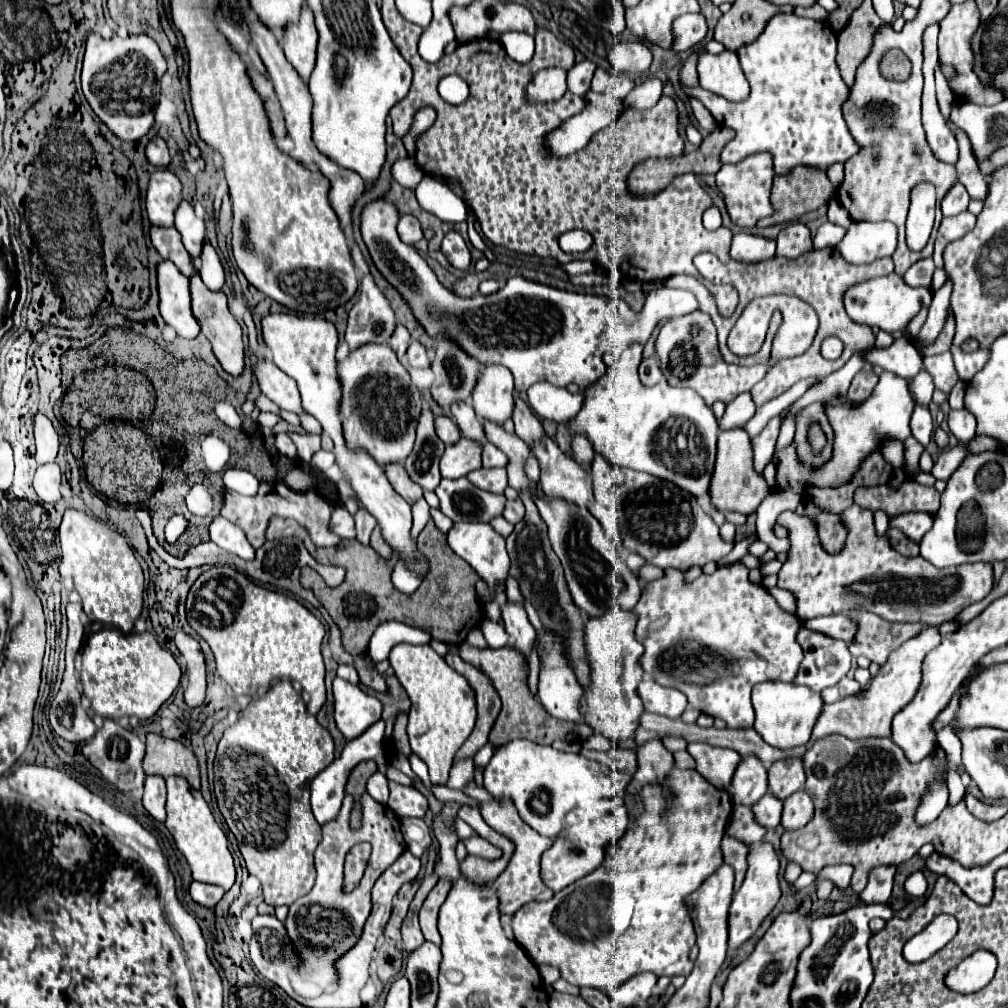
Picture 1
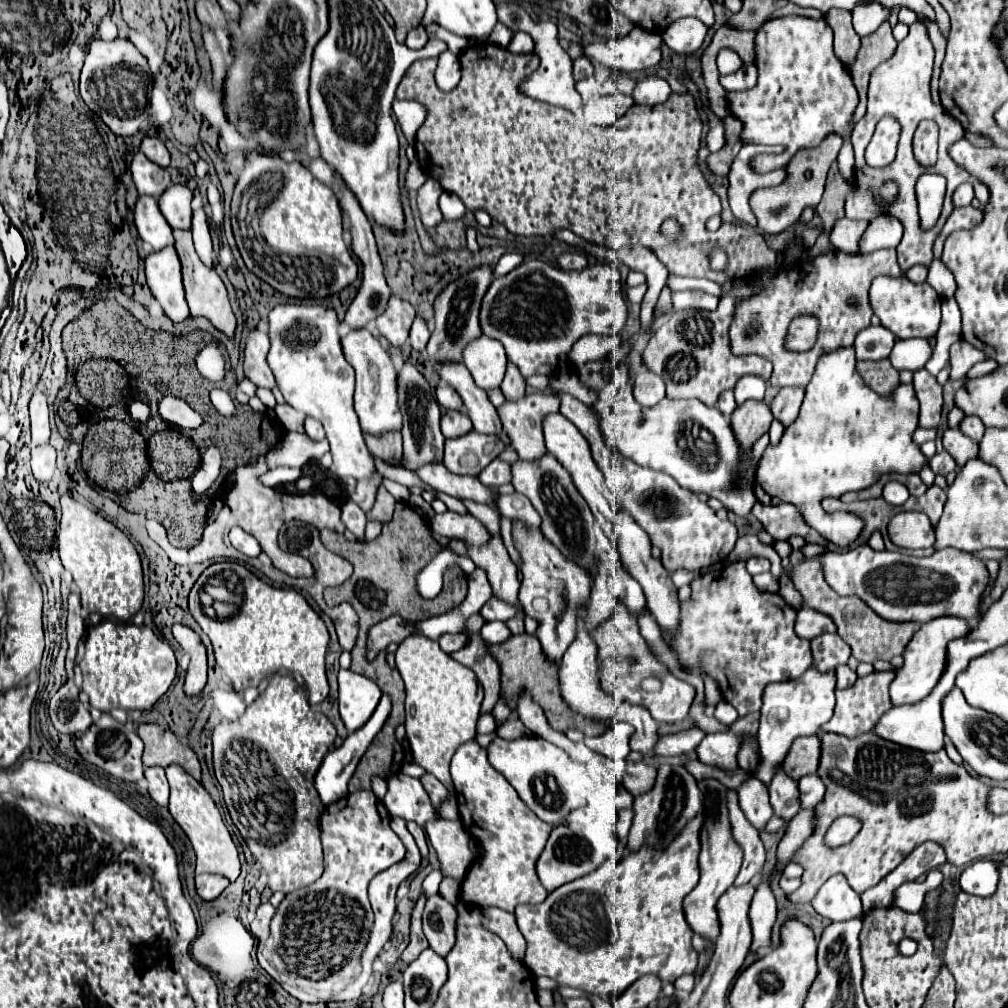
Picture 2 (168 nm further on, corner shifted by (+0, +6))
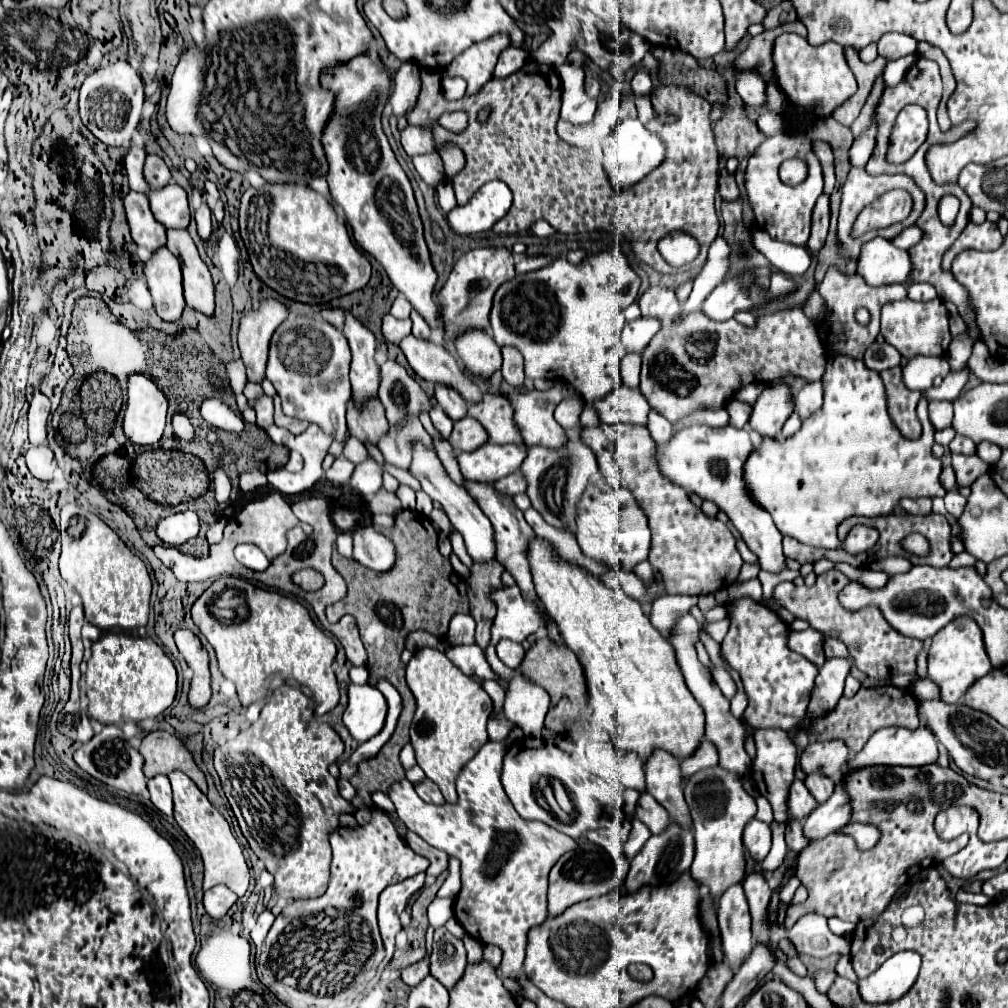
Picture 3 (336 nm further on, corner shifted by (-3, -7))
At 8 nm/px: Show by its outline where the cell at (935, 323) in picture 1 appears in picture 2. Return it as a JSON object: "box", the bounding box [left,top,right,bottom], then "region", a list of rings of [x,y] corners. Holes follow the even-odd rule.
{"box":[913,369,943,427],"region":[[[925,369],[915,373],[913,385],[917,391],[917,399],[921,403],[919,425],[937,427],[941,423],[941,411],[943,411],[943,387]]]}

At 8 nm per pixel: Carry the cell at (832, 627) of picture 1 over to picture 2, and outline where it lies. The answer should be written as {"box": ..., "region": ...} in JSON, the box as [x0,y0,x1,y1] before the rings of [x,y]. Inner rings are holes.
{"box":[795,607,835,639],"region":[[[803,607],[799,613],[797,613],[797,623],[795,623],[795,631],[801,639],[815,639],[815,635],[823,635],[823,633],[835,633],[835,623],[819,613],[819,611],[811,611],[807,607]]]}

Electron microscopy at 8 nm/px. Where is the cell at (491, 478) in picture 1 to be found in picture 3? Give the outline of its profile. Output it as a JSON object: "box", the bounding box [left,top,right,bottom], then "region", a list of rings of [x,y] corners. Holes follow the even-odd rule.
{"box":[492,472,526,496],"region":[[[518,472],[496,480],[492,486],[494,486],[494,490],[498,490],[502,494],[508,494],[508,496],[514,496],[514,494],[520,494],[520,492],[526,490],[526,482],[524,482],[522,474],[518,474]]]}

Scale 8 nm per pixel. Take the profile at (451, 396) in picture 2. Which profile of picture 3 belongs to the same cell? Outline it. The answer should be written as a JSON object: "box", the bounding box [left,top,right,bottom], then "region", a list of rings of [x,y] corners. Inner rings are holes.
{"box":[436,386,468,422],"region":[[[436,386],[436,400],[440,404],[440,408],[456,422],[460,418],[464,418],[468,414],[468,404],[466,400],[462,400],[462,396],[458,396],[458,392],[446,388],[446,386]]]}

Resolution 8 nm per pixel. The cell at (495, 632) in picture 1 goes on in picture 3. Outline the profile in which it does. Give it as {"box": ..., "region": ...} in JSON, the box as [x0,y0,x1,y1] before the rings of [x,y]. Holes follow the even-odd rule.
{"box":[496,640,524,670],"region":[[[500,640],[496,644],[496,654],[498,658],[512,670],[518,668],[518,664],[522,662],[524,658],[524,648],[518,644],[518,642],[512,642],[512,640]]]}

